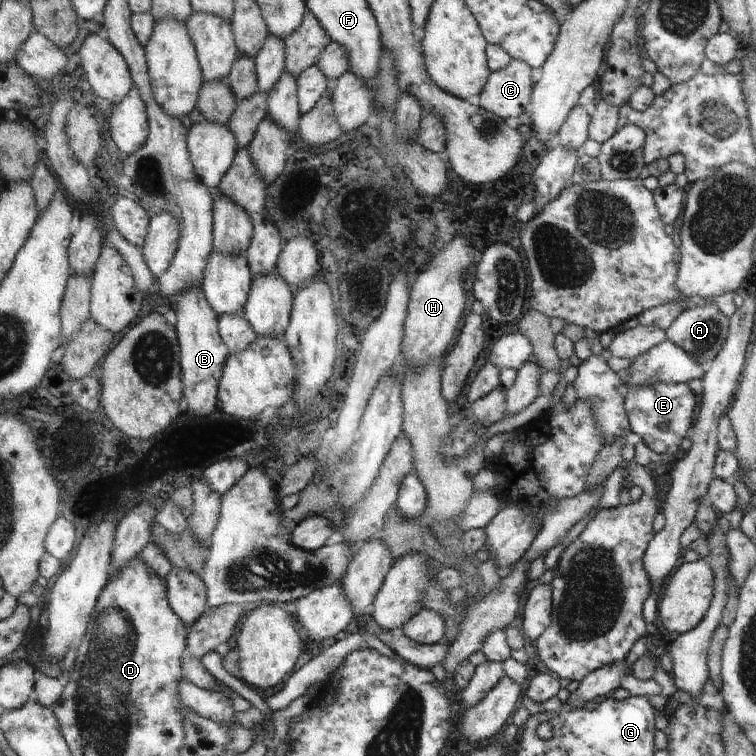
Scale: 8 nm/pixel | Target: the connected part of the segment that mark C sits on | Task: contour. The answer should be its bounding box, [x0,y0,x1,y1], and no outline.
[478,60,535,123]

